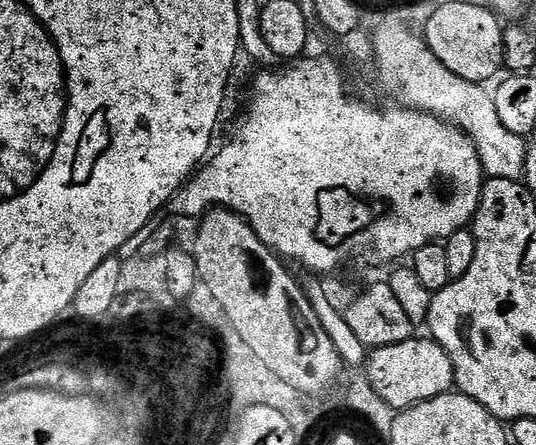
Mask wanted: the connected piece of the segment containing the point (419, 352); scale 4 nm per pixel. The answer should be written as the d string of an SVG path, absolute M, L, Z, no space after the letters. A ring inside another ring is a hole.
M416 336L401 344L389 344L379 350L371 350L365 365L365 377L377 394L398 412L442 394L452 393L455 366L450 354L434 338Z

